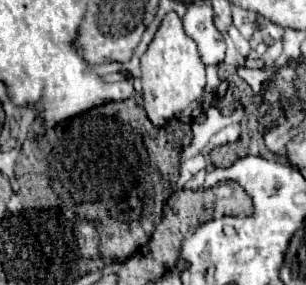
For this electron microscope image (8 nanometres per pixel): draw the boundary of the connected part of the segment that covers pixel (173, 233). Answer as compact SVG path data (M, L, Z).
M166 207L162 223L156 227L156 231L148 243L156 261L160 261L166 269L176 267L176 259L178 259L182 239L184 239L184 231L182 231L184 227L182 225L184 223L178 223L178 213Z

